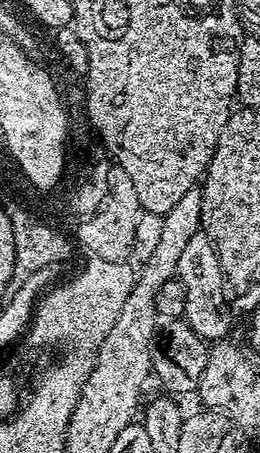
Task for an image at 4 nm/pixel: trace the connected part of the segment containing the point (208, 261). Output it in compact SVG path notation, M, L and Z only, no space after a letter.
M203 231L190 237L189 244L185 246L179 261L177 278L183 281L183 288L186 289L183 320L205 342L216 343L225 340L229 336L227 333L230 329L230 313L226 299L228 287L216 247L213 246L212 239Z

